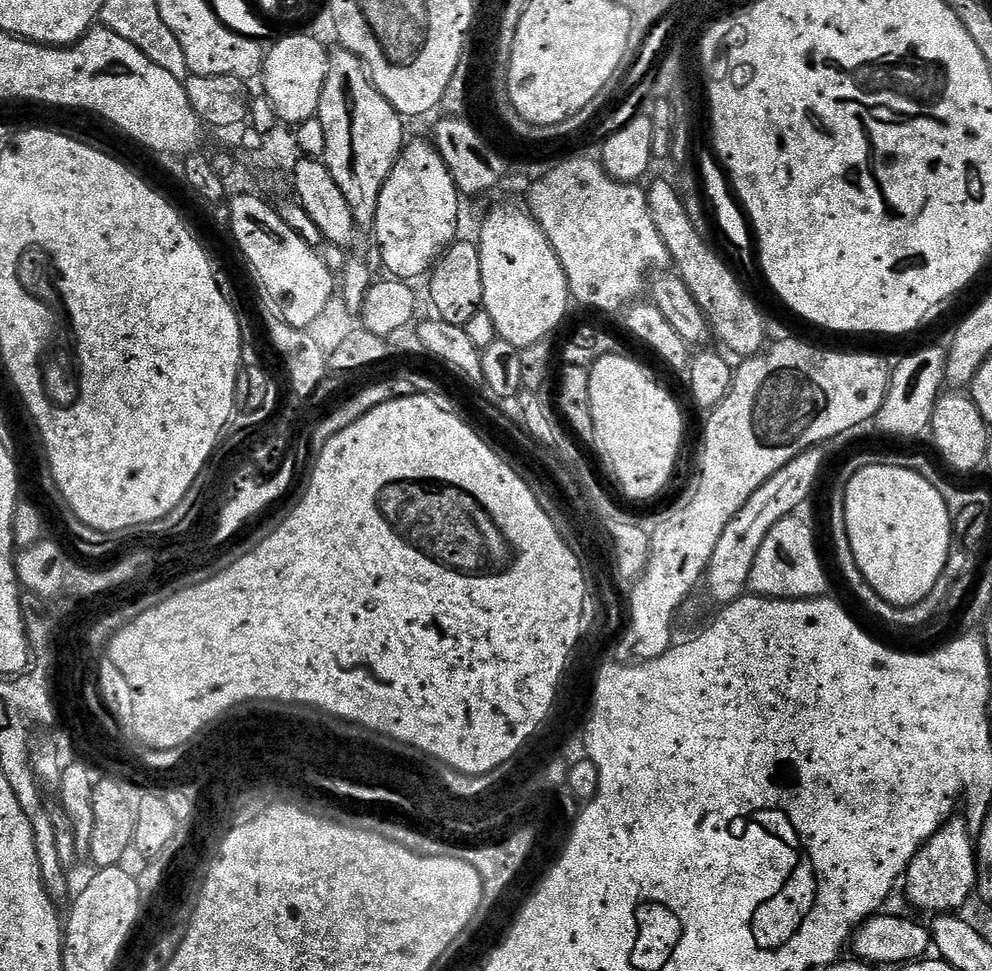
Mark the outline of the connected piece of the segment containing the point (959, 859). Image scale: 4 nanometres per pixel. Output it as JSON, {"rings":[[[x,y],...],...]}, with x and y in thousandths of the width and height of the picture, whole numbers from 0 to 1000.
{"rings":[[[961,842],[953,847],[953,849],[949,851],[949,853],[947,853],[947,855],[925,874],[925,876],[923,876],[921,884],[915,890],[915,897],[913,899],[913,905],[910,907],[909,916],[911,915],[912,921],[915,922],[916,929],[927,939],[935,939],[934,941],[964,941],[969,938],[968,934],[970,934],[976,926],[981,926],[984,917],[984,874],[982,872],[981,860],[978,857],[976,859],[976,856],[978,856],[977,850],[973,848],[971,843],[968,844],[967,842]]]}

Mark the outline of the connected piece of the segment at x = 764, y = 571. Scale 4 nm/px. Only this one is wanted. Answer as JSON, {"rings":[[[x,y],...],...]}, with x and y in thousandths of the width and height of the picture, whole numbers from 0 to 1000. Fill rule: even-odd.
{"rings":[[[806,533],[785,536],[772,550],[764,575],[760,575],[760,587],[756,587],[754,605],[763,614],[779,614],[785,618],[818,618],[821,614],[832,613],[835,607],[835,593],[823,565],[819,548]]]}

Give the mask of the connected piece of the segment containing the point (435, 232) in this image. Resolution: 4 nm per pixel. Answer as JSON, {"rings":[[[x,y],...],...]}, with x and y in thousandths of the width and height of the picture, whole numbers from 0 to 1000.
{"rings":[[[412,143],[393,175],[381,204],[377,238],[383,268],[392,285],[408,290],[430,285],[461,246],[466,199],[439,147]]]}

